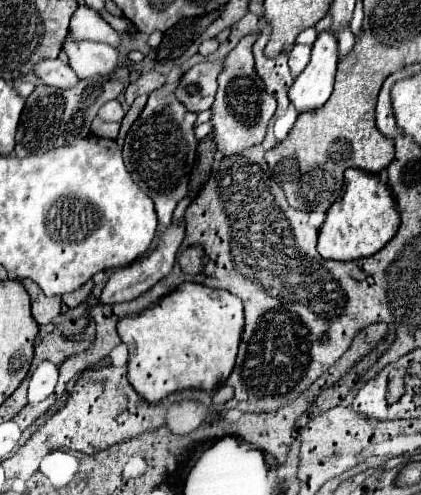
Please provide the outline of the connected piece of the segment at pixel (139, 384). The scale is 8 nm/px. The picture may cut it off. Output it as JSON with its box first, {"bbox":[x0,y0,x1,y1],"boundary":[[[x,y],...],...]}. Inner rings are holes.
{"bbox":[117,283,243,403],"boundary":[[[199,283],[179,285],[153,307],[117,323],[117,333],[129,347],[129,383],[153,403],[179,389],[215,391],[233,371],[243,325],[243,303],[233,293]]]}

